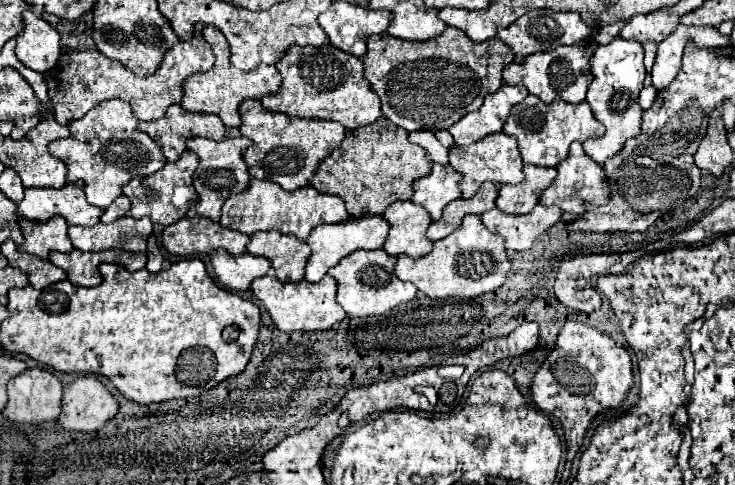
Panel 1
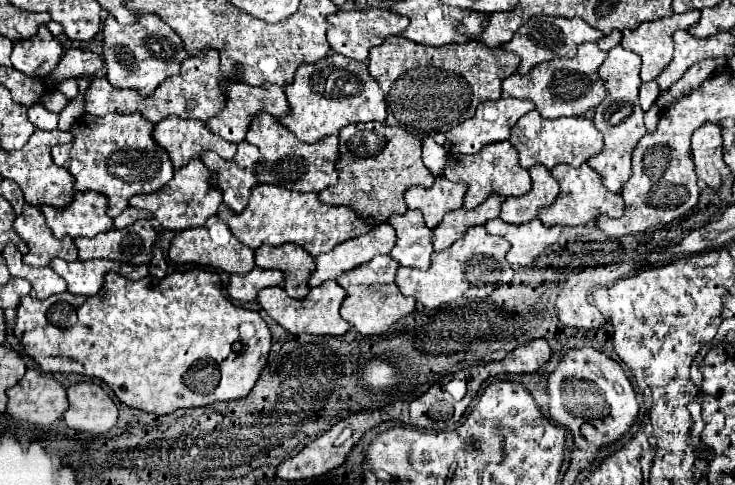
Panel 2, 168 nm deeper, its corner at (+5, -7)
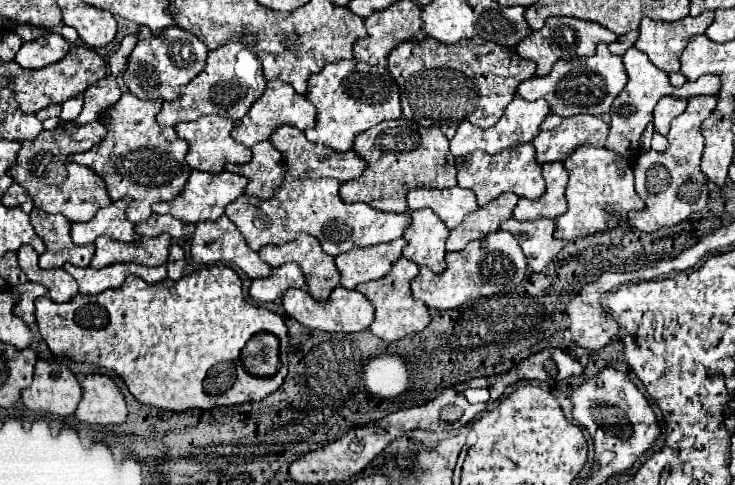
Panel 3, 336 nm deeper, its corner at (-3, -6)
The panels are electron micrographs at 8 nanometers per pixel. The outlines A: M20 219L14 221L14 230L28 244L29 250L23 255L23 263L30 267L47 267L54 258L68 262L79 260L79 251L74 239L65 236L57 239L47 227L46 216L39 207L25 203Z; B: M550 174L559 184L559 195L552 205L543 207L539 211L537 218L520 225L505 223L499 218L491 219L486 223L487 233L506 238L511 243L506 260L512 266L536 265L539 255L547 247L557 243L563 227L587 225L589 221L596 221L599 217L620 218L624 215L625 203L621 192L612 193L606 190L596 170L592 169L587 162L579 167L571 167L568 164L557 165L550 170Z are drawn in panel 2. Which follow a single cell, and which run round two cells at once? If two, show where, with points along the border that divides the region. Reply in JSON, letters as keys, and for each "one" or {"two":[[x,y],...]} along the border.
{"A":"one","B":{"two":[[536,218],[546,227],[556,224],[563,226]]}}

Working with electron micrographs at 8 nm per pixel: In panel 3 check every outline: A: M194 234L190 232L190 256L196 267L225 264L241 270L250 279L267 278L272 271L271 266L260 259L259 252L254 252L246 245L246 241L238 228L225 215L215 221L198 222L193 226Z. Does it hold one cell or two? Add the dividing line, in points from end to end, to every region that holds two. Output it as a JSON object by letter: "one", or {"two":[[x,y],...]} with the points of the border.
{"A":"one"}

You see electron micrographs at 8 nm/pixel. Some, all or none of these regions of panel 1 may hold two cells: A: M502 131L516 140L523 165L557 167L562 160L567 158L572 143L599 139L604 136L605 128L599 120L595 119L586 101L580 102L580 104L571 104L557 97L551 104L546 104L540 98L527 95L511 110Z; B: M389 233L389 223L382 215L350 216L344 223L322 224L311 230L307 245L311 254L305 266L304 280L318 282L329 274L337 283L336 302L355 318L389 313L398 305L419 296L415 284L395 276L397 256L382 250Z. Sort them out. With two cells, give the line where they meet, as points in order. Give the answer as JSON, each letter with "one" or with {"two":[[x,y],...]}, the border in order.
{"A":"one","B":{"two":[[381,249],[354,249],[335,263],[327,273]]}}

